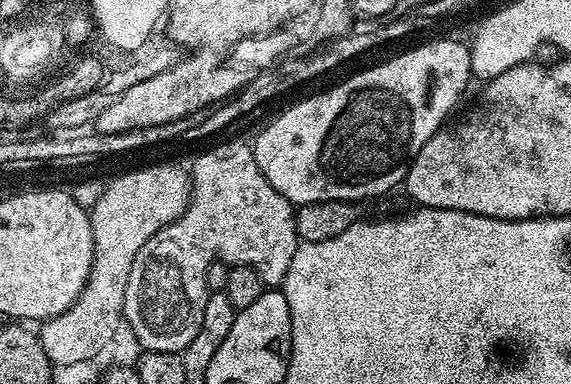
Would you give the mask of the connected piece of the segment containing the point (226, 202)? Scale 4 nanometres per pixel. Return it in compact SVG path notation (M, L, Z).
M220 143L204 151L190 166L192 193L188 207L170 225L163 227L134 257L134 265L124 286L124 317L126 327L145 351L183 352L194 341L198 325L202 325L202 309L208 300L206 273L214 262L229 265L250 265L264 282L265 288L281 286L290 269L290 261L298 246L294 204L266 181L251 146L244 143Z

